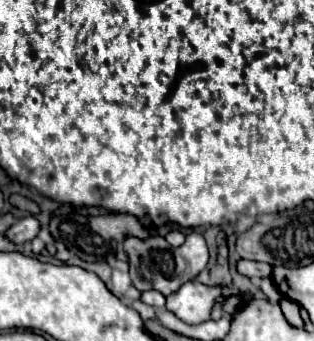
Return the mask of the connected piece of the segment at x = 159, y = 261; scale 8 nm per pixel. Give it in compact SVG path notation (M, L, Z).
M189 233L181 247L171 247L165 241L165 237L149 237L145 241L137 239L137 237L125 237L123 239L123 251L127 255L129 275L133 279L133 285L139 291L157 289L163 295L169 295L171 291L177 291L177 287L181 287L181 283L195 279L205 269L207 259L209 259L205 239L199 233Z

